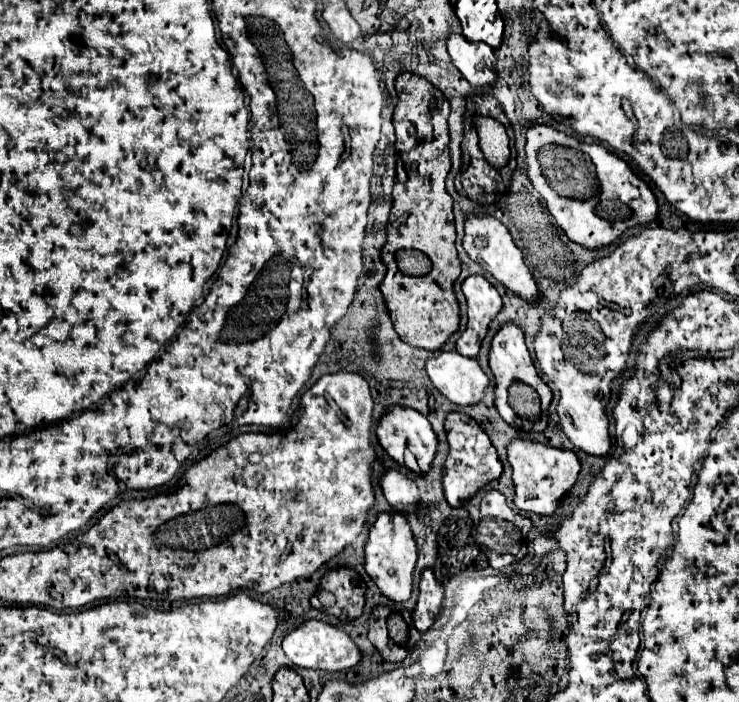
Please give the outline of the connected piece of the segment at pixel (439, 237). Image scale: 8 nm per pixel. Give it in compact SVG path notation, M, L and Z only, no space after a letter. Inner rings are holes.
M400 74L396 78L398 104L394 110L396 150L408 180L394 184L394 206L388 218L388 238L382 248L382 260L388 268L380 290L398 336L424 350L438 352L442 344L460 326L460 306L454 294L454 282L460 276L460 260L454 248L456 230L452 214L452 198L446 192L446 176L452 168L448 116L450 104L446 96L428 80L416 74ZM400 248L418 248L432 260L432 270L426 276L406 276L398 270L394 254Z

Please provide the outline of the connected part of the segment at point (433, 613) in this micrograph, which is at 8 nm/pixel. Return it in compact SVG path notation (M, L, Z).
M424 570L420 580L420 598L412 612L414 626L424 634L432 628L444 606L444 588L436 582L432 570Z

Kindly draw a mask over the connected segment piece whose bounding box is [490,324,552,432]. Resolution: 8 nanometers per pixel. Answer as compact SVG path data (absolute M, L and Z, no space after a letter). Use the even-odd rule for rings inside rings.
M504 324L500 328L500 332L494 336L492 340L492 348L490 348L490 368L494 372L494 378L496 378L496 410L500 412L500 416L504 418L506 424L510 424L512 428L520 428L524 432L544 432L546 426L548 426L548 406L552 402L552 390L546 386L546 382L538 376L536 368L534 368L534 362L528 354L528 348L524 344L524 334L518 326L514 324ZM514 382L524 382L528 386L532 386L538 394L540 394L540 400L542 400L542 418L538 422L530 422L530 420L524 420L520 416L516 416L512 412L512 408L508 406L508 388L514 384Z

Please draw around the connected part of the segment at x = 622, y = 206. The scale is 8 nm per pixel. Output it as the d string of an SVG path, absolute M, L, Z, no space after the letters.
M538 124L526 132L528 178L546 200L558 226L576 244L600 250L620 238L628 228L658 218L654 192L630 166L602 144L582 144L550 126Z

